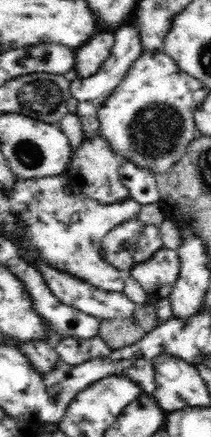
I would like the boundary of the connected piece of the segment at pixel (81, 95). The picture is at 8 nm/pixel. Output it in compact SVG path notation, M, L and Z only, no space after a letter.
M132 17L115 28L113 33L115 42L111 54L99 67L99 70L87 78L80 77L70 82L70 93L73 100L72 111L81 121L85 139L91 139L100 133L99 112L105 106L105 102L109 100L109 96L112 96L113 92L115 92L115 88L121 84L135 59L144 51L141 39L139 39L139 27L137 27L137 23L133 22Z

